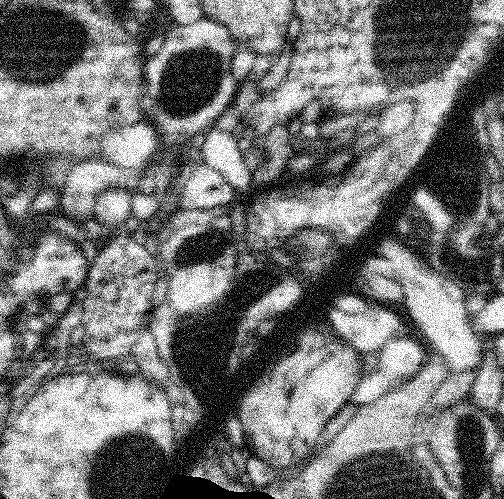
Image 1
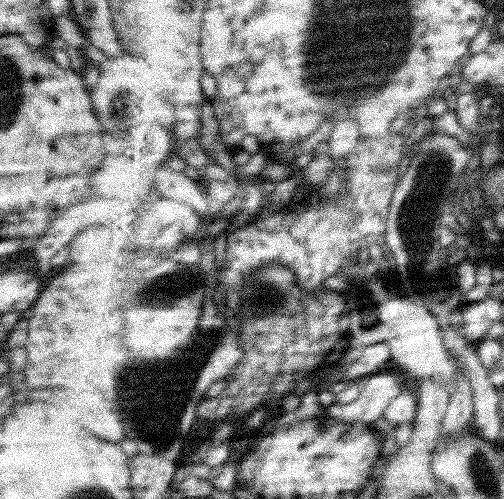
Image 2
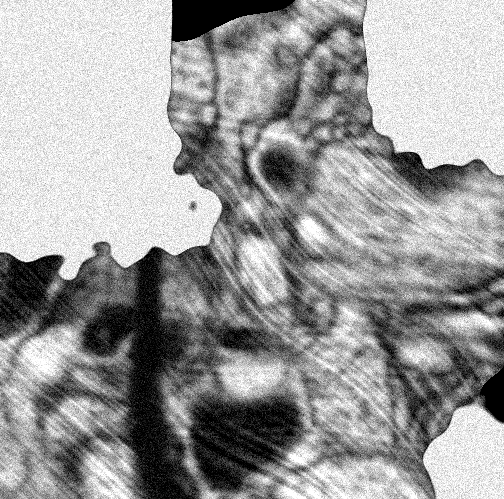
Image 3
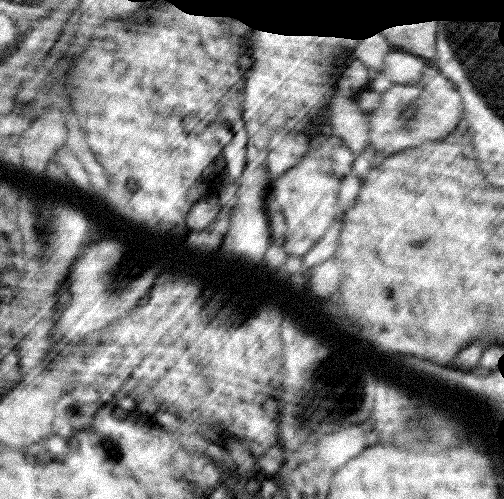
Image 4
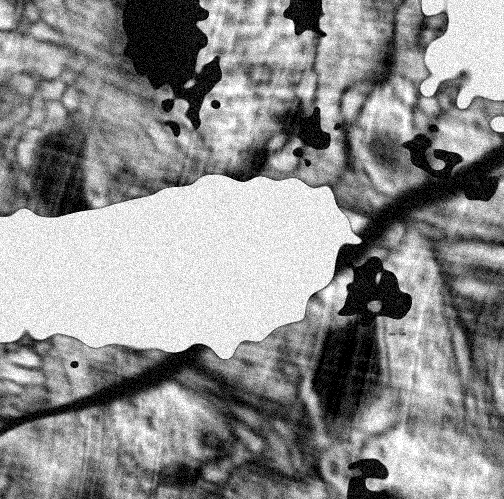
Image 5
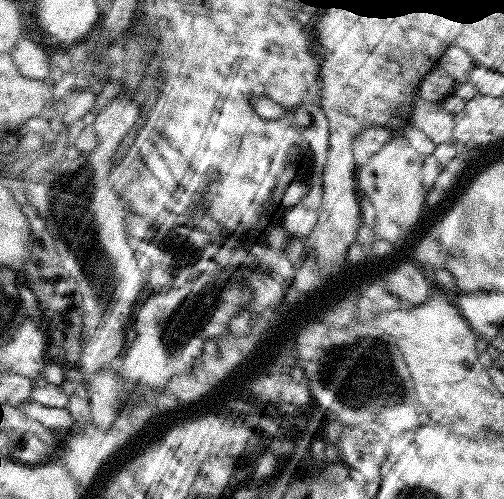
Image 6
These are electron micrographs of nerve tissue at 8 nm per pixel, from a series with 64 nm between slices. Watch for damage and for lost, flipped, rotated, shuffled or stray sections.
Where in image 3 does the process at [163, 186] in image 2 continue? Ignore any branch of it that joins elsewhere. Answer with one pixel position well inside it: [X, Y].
[249, 215]

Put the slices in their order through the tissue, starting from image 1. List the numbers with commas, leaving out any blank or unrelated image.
1, 2, 3, 5, 6, 4

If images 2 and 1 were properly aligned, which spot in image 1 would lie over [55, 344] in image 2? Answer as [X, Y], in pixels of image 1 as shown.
[107, 322]

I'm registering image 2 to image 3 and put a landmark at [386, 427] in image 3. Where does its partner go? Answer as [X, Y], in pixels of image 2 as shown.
[31, 371]

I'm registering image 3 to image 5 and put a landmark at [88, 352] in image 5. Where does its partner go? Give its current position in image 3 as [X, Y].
[33, 367]

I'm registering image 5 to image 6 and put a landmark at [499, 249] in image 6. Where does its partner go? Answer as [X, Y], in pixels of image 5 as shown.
[480, 209]

